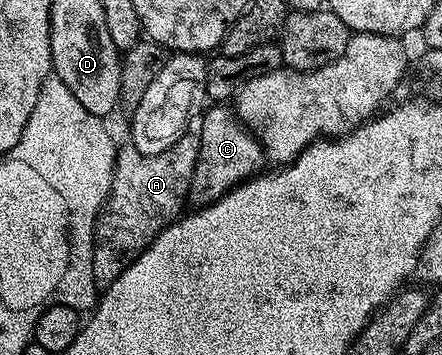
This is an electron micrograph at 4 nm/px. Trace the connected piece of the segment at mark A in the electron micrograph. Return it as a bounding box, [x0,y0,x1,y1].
[93,131,198,283]

